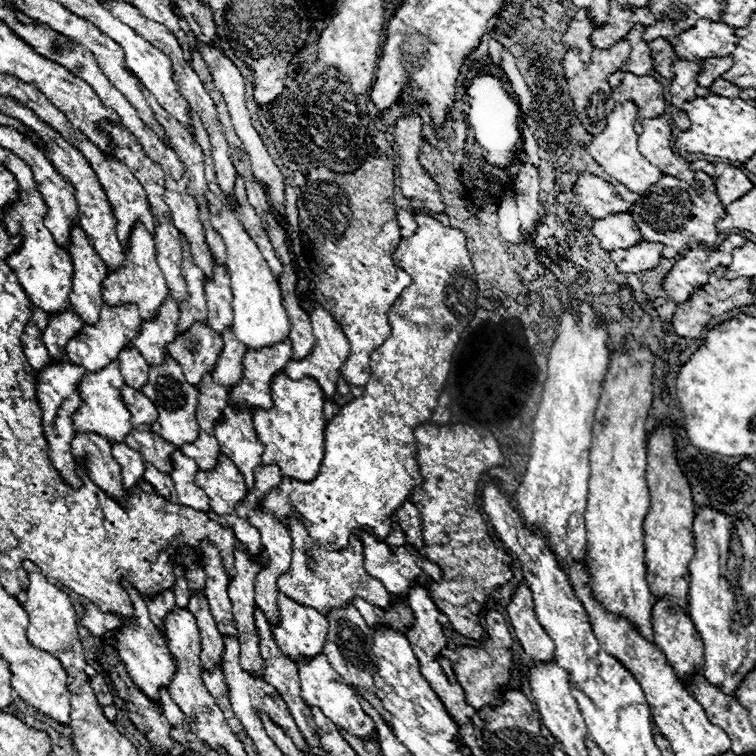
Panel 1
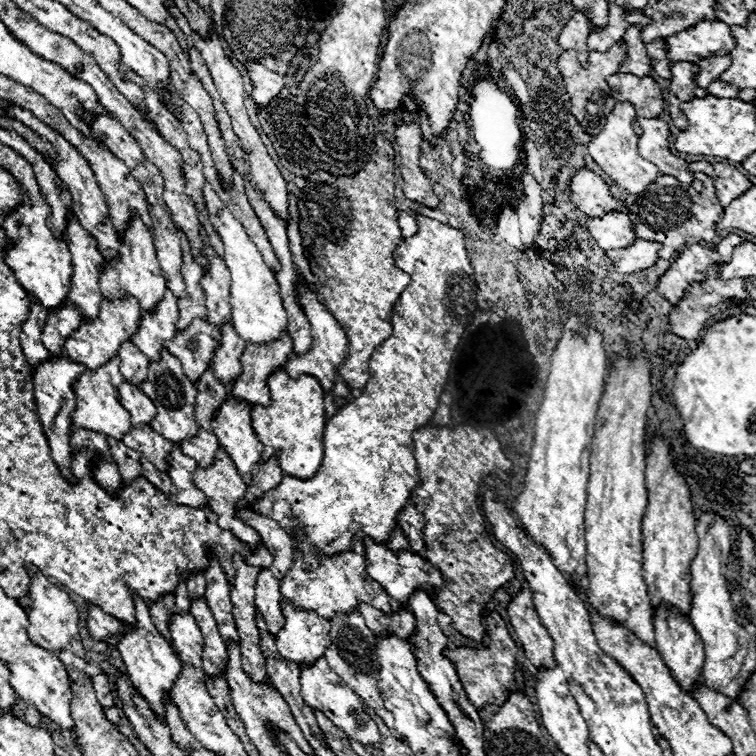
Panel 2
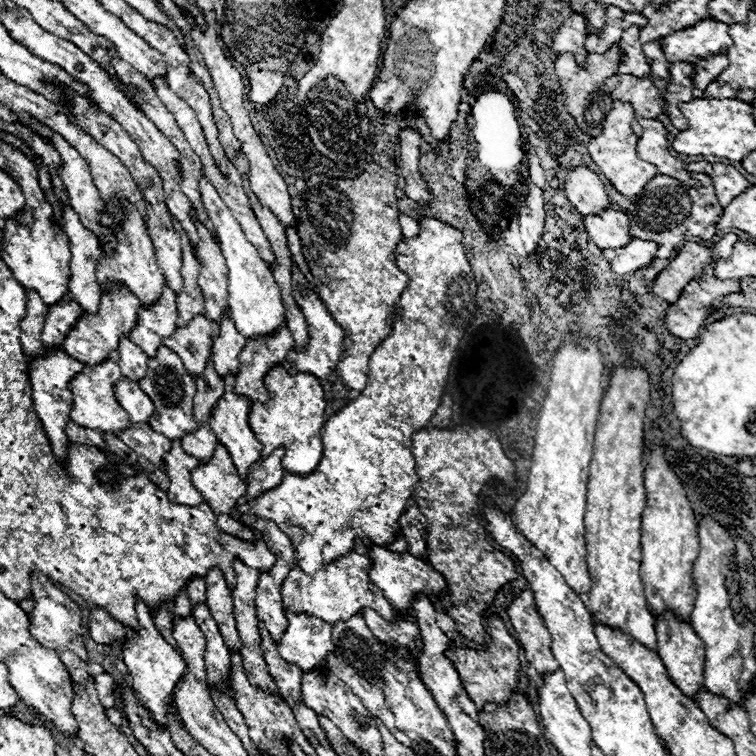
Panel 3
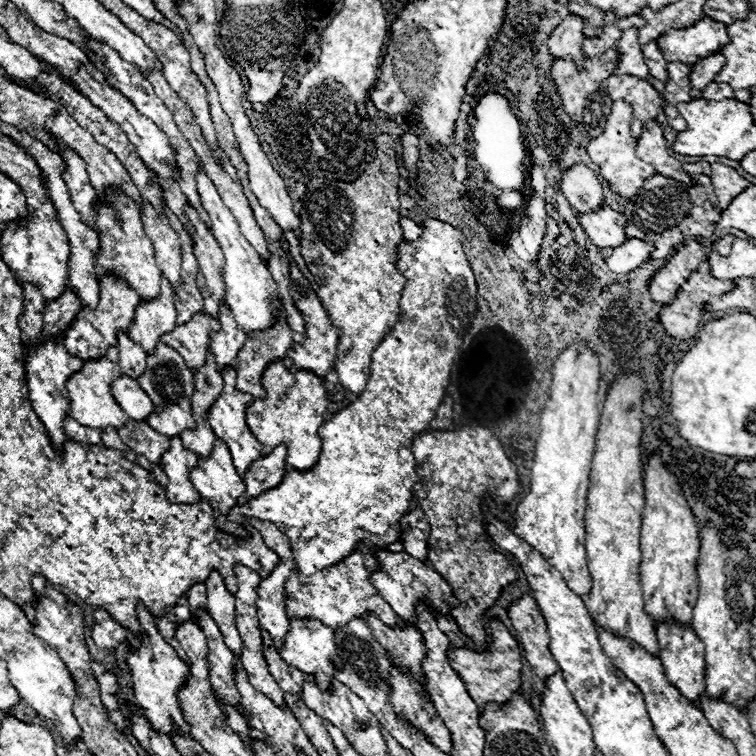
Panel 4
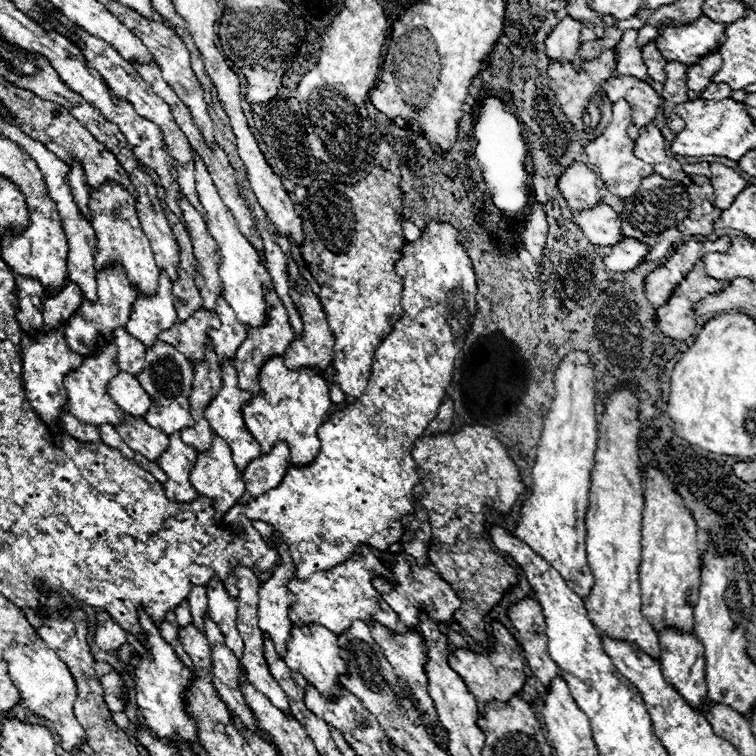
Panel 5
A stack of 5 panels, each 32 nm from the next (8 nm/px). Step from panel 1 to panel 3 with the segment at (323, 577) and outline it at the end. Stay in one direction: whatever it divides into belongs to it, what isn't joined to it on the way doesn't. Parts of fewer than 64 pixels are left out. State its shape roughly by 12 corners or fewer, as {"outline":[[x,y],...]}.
{"outline":[[362,540],[316,574],[294,566],[284,606],[330,626],[362,608],[396,612],[370,582]]}

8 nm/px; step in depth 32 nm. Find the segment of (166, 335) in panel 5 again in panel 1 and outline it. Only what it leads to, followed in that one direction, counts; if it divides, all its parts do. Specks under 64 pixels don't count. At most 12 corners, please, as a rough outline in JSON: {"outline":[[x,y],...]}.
{"outline":[[196,322],[166,346],[188,382],[214,370],[220,334]]}

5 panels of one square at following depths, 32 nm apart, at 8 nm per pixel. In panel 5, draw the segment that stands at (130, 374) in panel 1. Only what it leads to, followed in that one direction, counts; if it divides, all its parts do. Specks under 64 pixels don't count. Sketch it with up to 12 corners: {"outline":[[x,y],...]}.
{"outline":[[122,326],[112,332],[120,370],[144,370],[144,344]]}

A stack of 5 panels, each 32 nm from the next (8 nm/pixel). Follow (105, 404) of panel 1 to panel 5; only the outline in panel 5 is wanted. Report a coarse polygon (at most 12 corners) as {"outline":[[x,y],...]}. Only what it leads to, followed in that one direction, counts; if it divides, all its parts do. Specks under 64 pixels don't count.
{"outline":[[108,344],[64,378],[68,410],[92,426],[122,410],[106,386],[120,372]]}

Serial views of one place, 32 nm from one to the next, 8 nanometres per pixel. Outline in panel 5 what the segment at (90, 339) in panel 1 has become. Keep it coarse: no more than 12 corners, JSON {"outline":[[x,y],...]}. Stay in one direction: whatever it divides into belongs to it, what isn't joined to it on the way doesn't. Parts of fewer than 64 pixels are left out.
{"outline":[[122,266],[98,272],[96,302],[66,322],[70,350],[88,356],[98,336],[126,326],[136,290]]}

